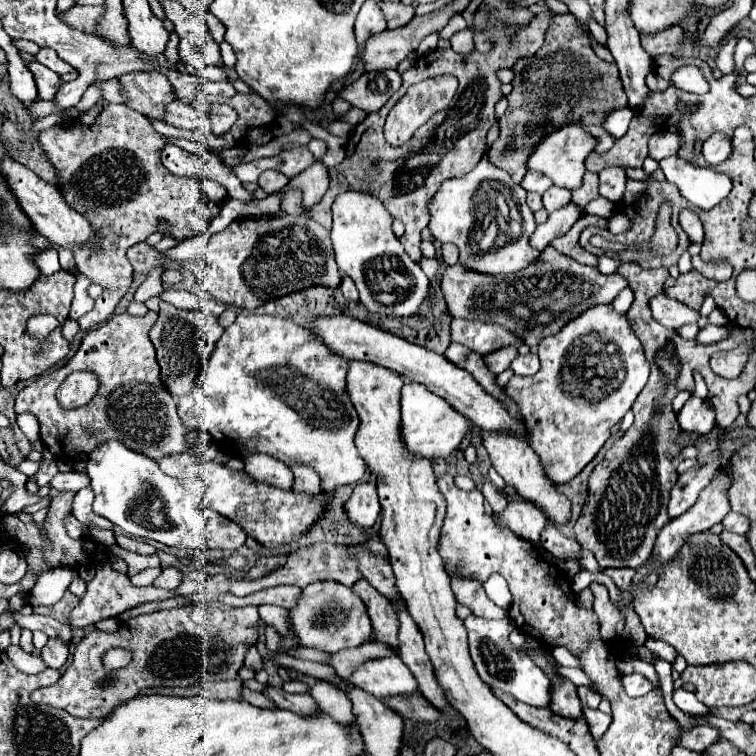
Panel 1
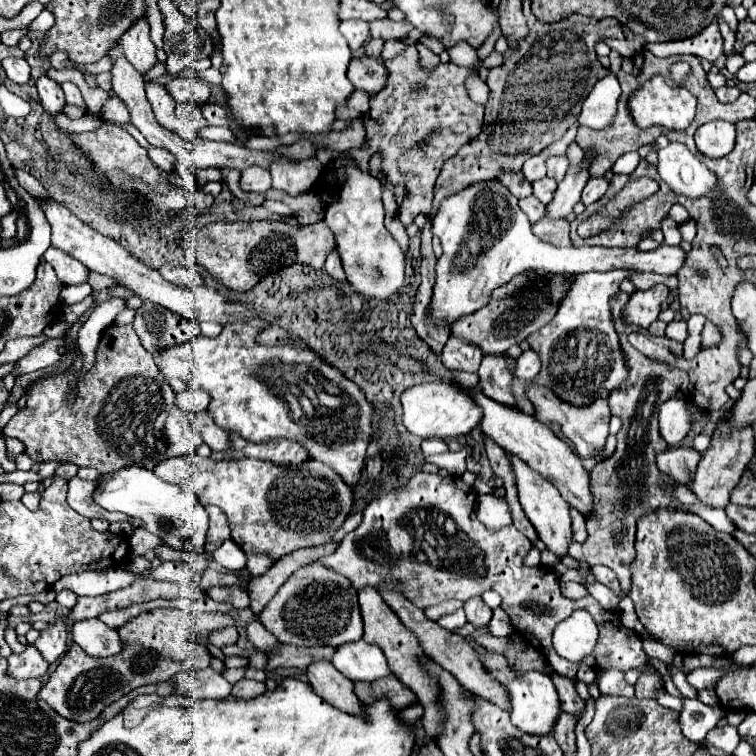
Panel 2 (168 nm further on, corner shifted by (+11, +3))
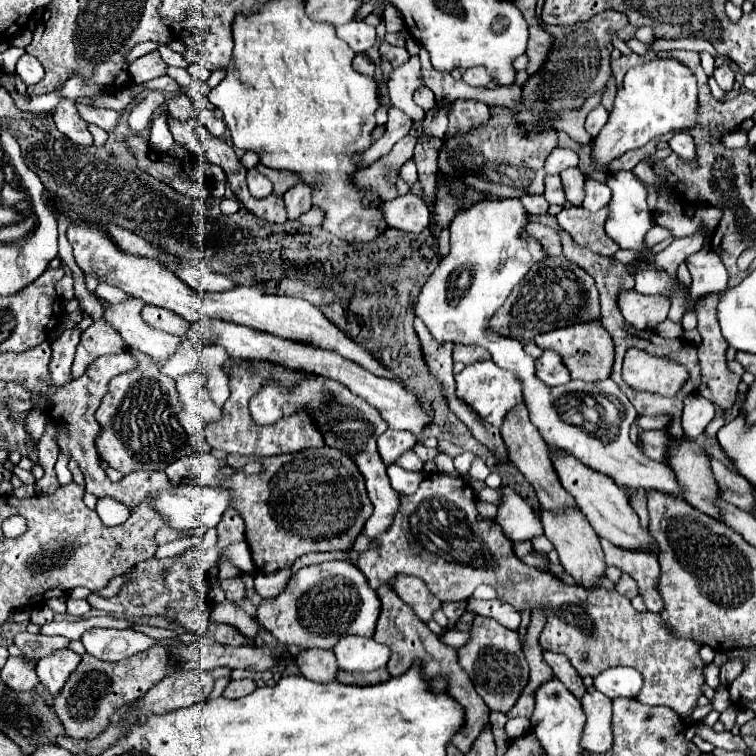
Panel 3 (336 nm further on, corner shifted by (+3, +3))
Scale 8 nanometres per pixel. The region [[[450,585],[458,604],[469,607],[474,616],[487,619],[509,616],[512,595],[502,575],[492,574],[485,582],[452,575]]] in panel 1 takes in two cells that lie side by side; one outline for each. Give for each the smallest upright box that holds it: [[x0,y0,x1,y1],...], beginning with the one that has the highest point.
[[484,574,512,611],[450,575,509,619]]

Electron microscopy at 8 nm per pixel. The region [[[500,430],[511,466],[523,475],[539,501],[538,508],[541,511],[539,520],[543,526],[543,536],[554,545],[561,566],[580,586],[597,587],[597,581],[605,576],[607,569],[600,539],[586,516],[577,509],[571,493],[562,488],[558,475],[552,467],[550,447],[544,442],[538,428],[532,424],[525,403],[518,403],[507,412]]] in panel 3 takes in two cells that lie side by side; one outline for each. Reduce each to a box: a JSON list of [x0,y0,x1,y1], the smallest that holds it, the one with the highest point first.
[[500,403,577,511],[539,507,607,587]]

